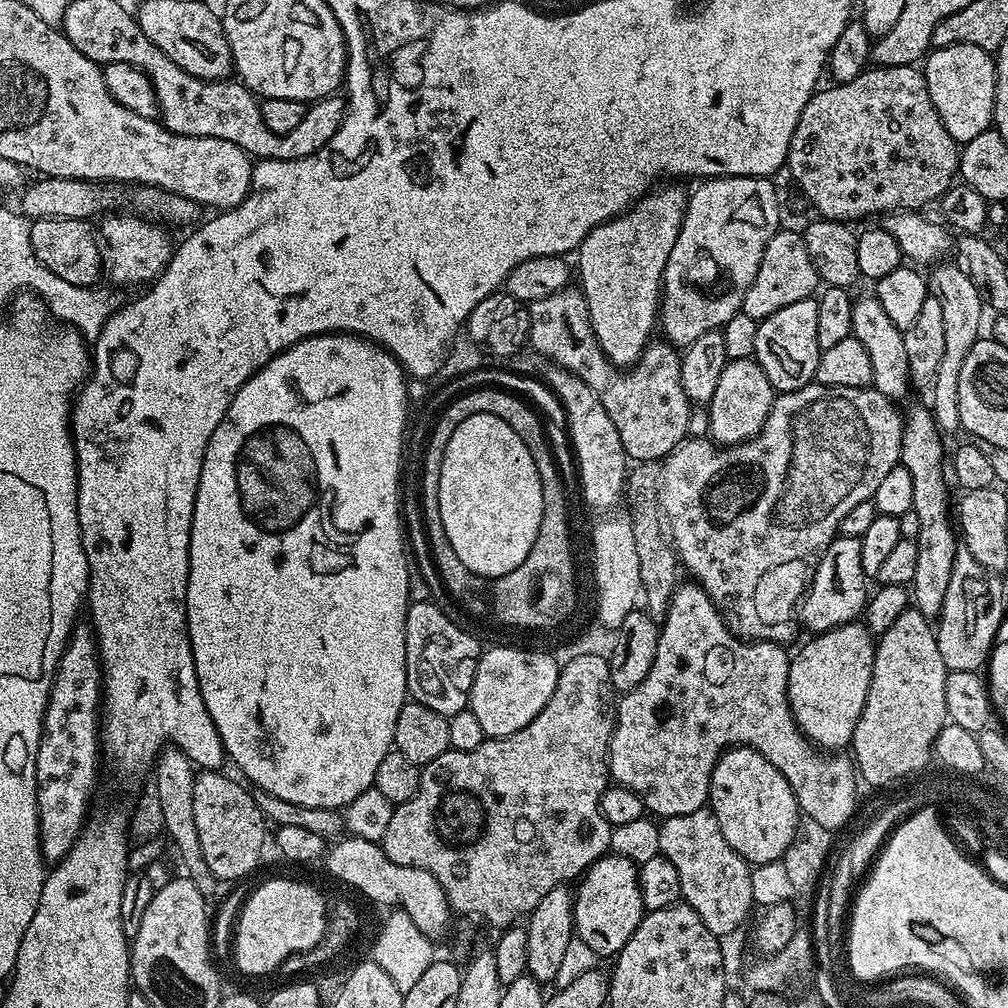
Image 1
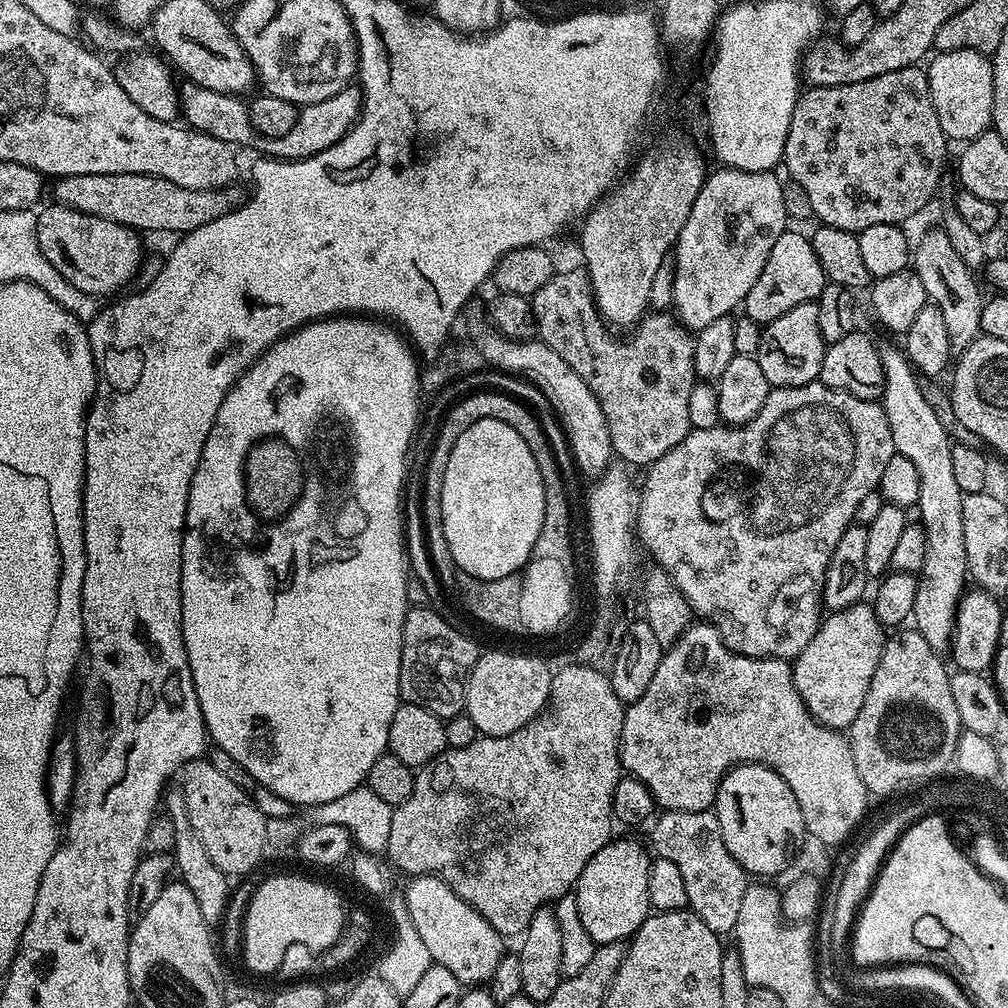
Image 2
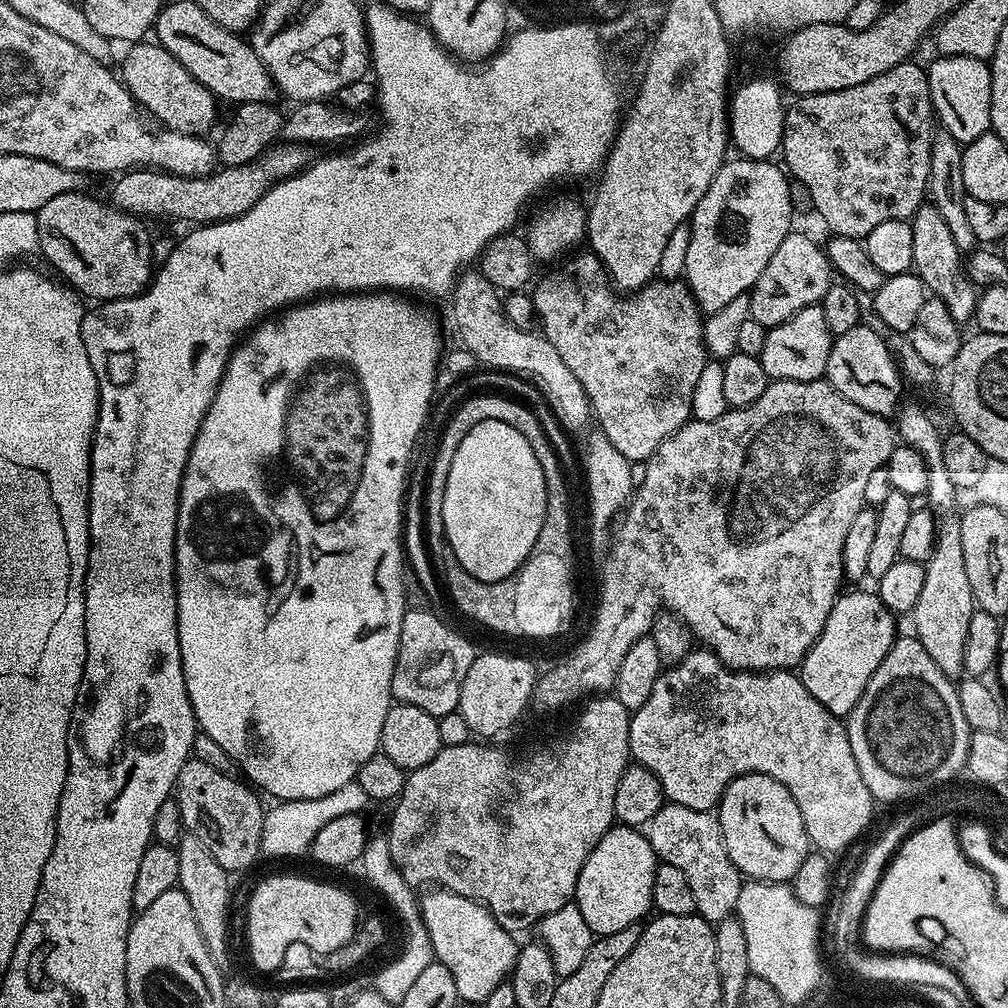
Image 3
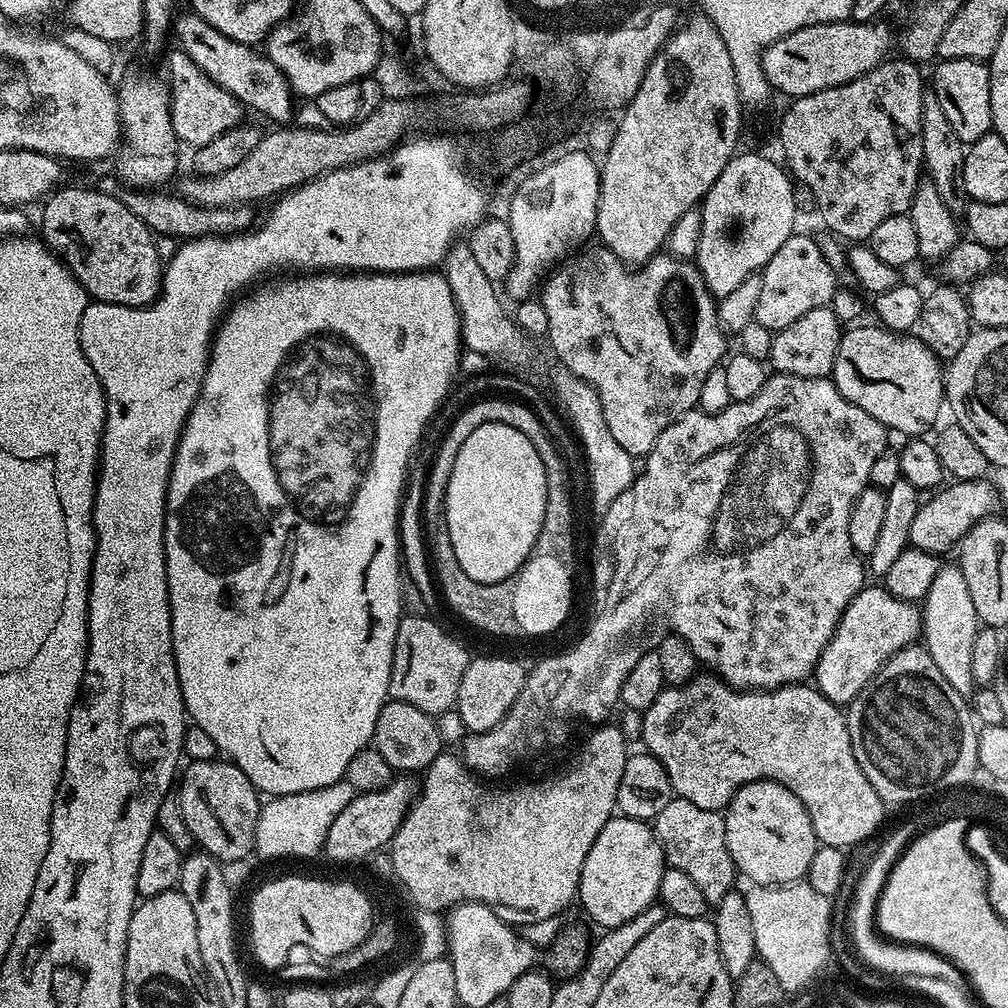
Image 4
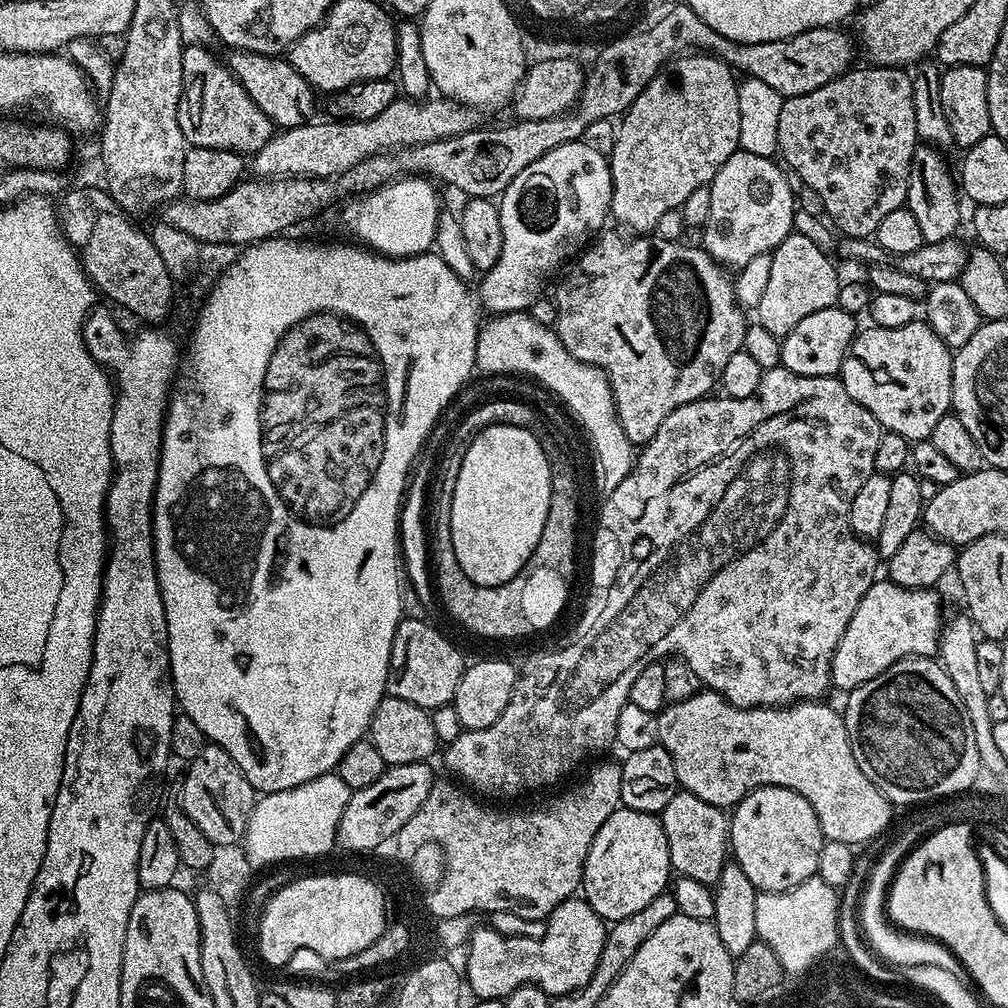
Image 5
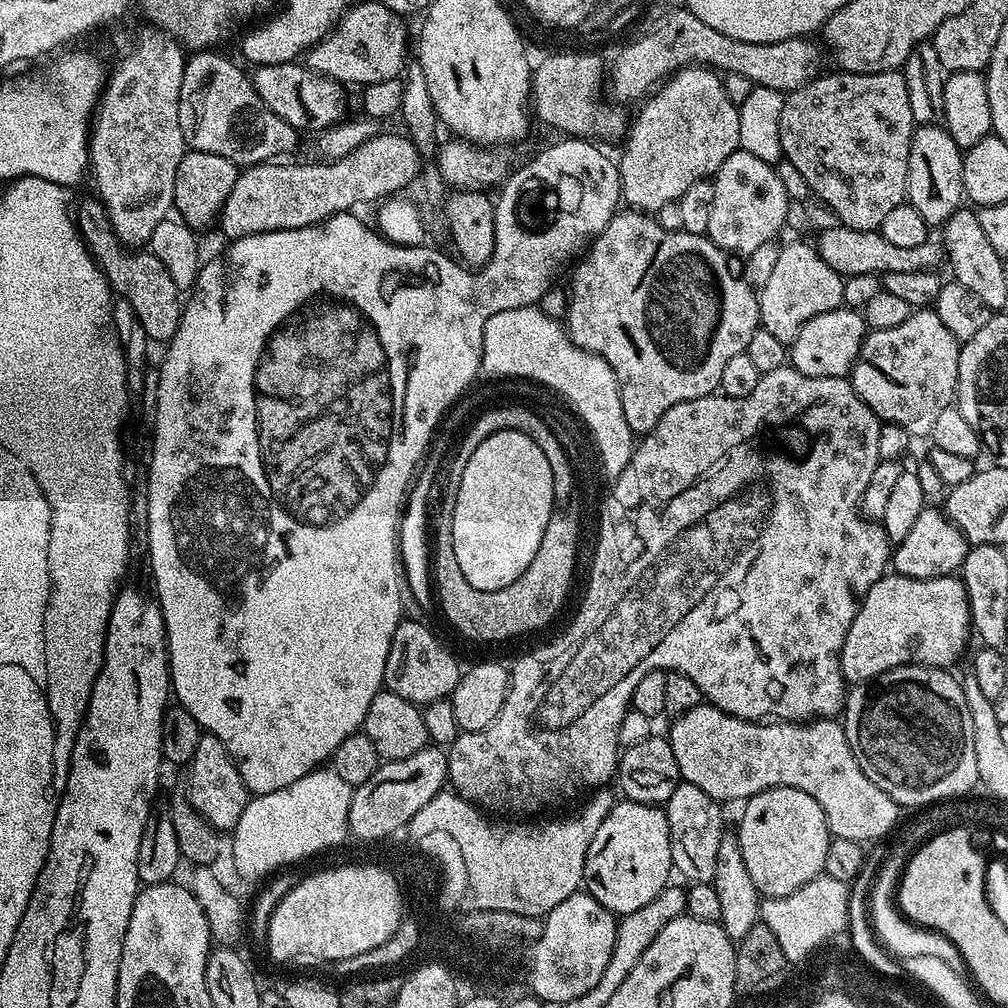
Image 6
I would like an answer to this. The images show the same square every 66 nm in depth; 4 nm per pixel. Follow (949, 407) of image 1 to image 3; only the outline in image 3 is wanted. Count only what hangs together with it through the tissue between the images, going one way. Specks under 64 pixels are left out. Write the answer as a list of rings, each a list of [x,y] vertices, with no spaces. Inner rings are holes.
[[[930,202],[921,204],[919,210],[910,217],[910,223],[914,230],[914,262],[912,267],[917,276],[924,282],[925,289],[935,299],[946,302],[950,310],[950,318],[964,326],[971,321],[976,314],[976,301],[978,299],[977,285],[972,283],[966,271],[965,261],[954,246],[954,237],[950,235],[942,214]]]

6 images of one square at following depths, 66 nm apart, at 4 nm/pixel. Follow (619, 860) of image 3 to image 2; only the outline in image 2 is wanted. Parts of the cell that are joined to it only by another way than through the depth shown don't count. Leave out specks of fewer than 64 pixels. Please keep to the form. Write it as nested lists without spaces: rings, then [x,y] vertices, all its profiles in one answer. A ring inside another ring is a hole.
[[[613,838],[608,841],[590,862],[586,870],[576,879],[574,893],[577,900],[578,916],[587,934],[595,945],[609,944],[619,940],[627,941],[636,935],[642,922],[650,915],[650,866],[649,853],[632,840]],[[648,855],[648,856],[647,856]]]

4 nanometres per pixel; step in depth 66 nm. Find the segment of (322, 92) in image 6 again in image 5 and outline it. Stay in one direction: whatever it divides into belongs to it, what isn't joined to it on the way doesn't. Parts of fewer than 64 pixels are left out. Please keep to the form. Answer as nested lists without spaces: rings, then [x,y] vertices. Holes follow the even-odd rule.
[[[233,51],[229,56],[232,57],[227,57],[227,66],[242,84],[242,90],[254,98],[258,110],[262,110],[262,114],[266,114],[266,118],[270,118],[277,129],[297,128],[315,117],[312,116],[316,112],[316,104],[312,101],[314,90],[287,59],[238,51]]]

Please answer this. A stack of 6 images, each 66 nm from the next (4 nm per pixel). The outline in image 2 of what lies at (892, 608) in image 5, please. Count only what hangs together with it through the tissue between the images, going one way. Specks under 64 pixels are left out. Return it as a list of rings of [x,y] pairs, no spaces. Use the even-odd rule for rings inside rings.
[[[868,602],[828,612],[821,619],[820,629],[806,650],[791,661],[794,686],[815,720],[828,728],[851,729],[862,702],[866,702],[866,690],[880,664],[885,639],[886,629]]]

